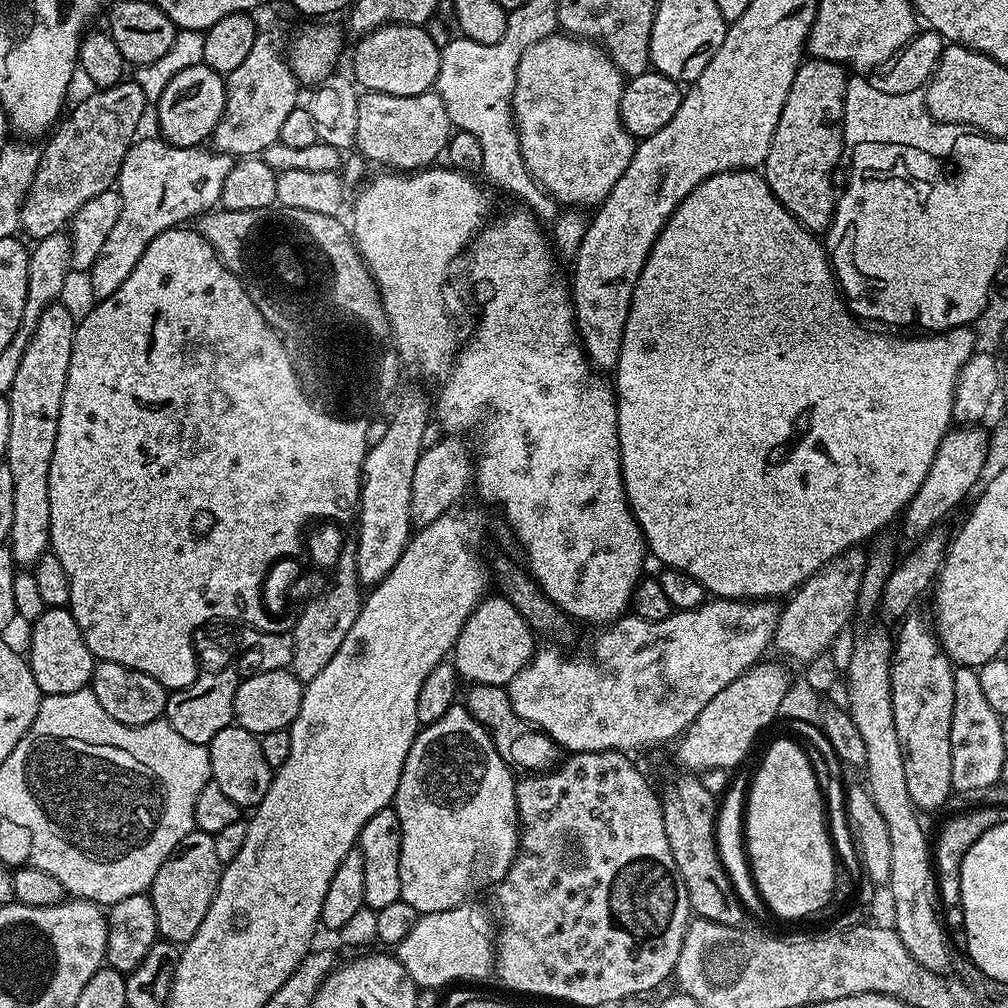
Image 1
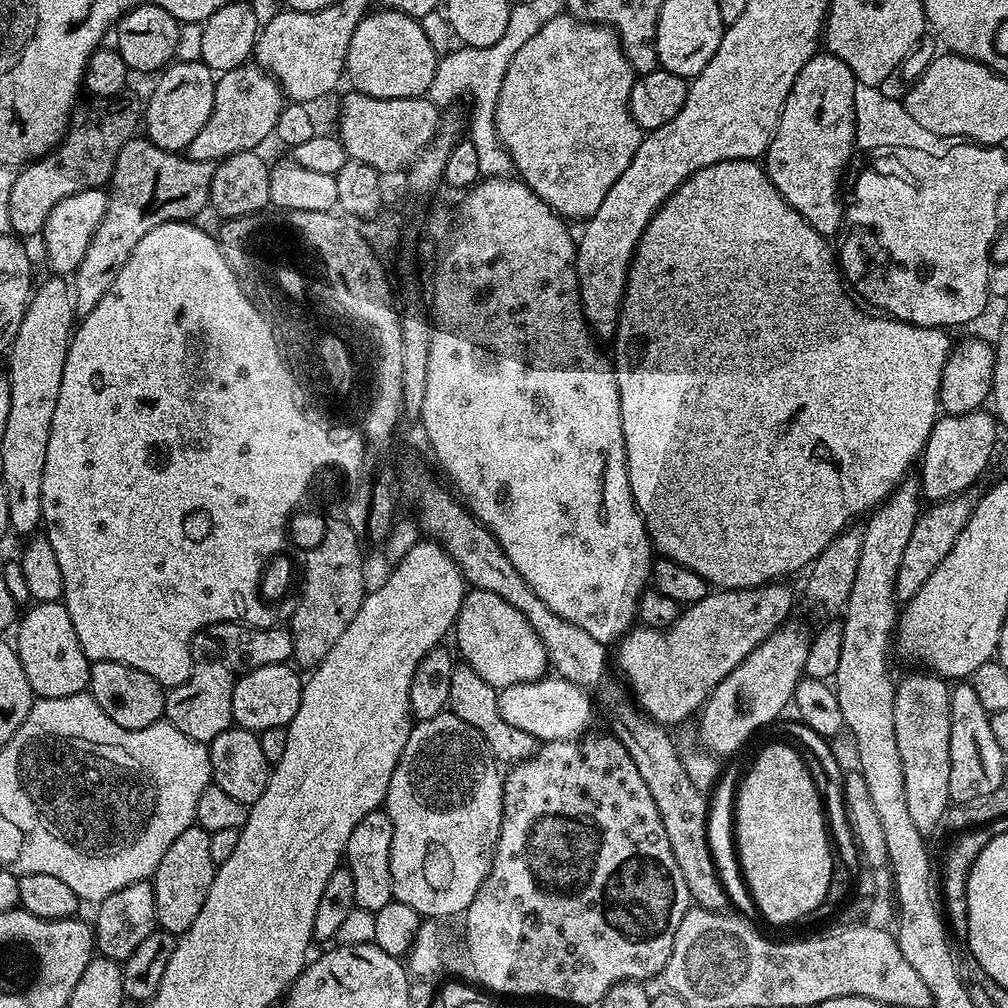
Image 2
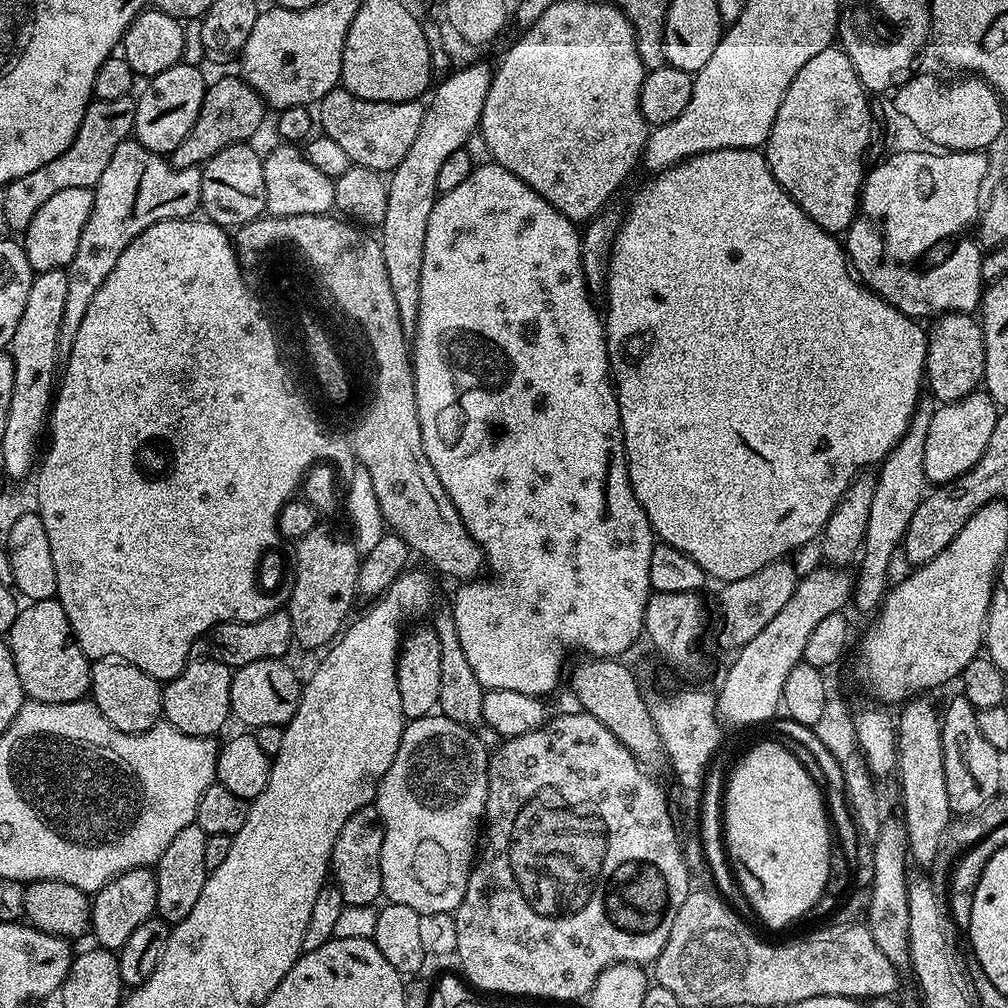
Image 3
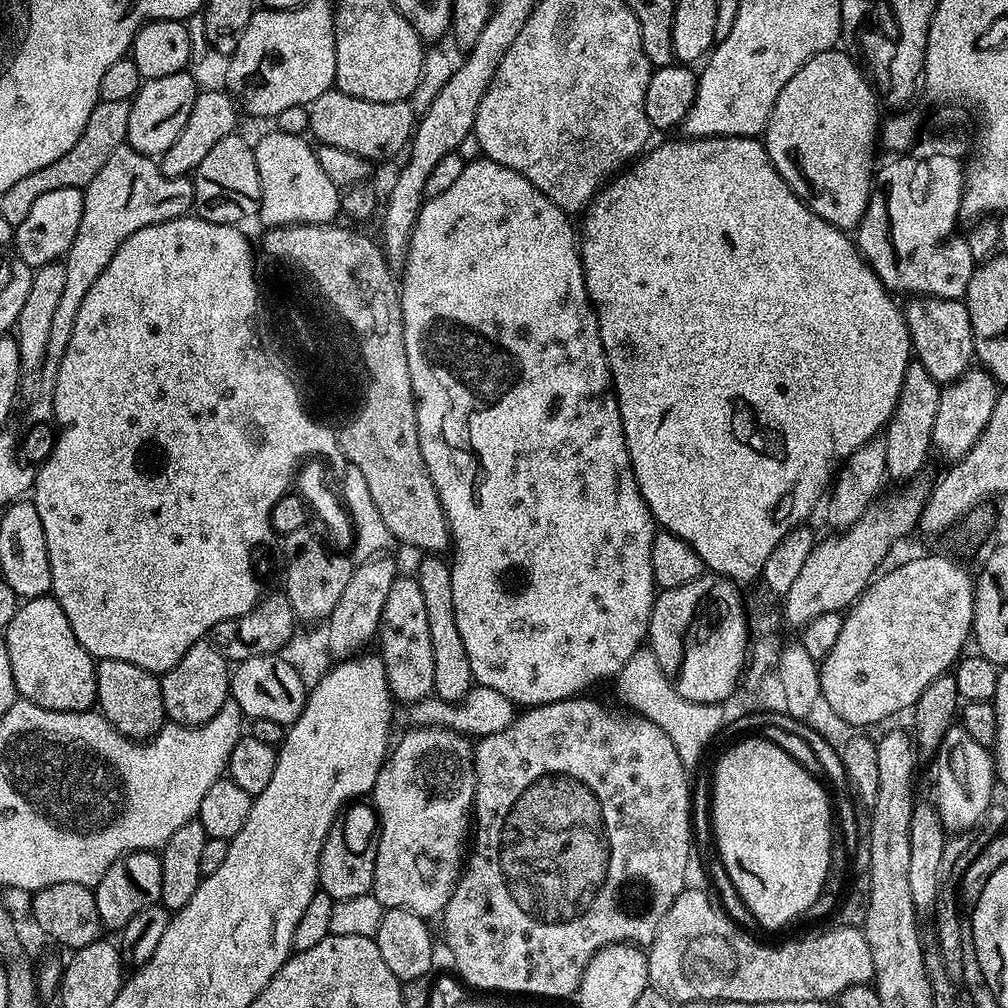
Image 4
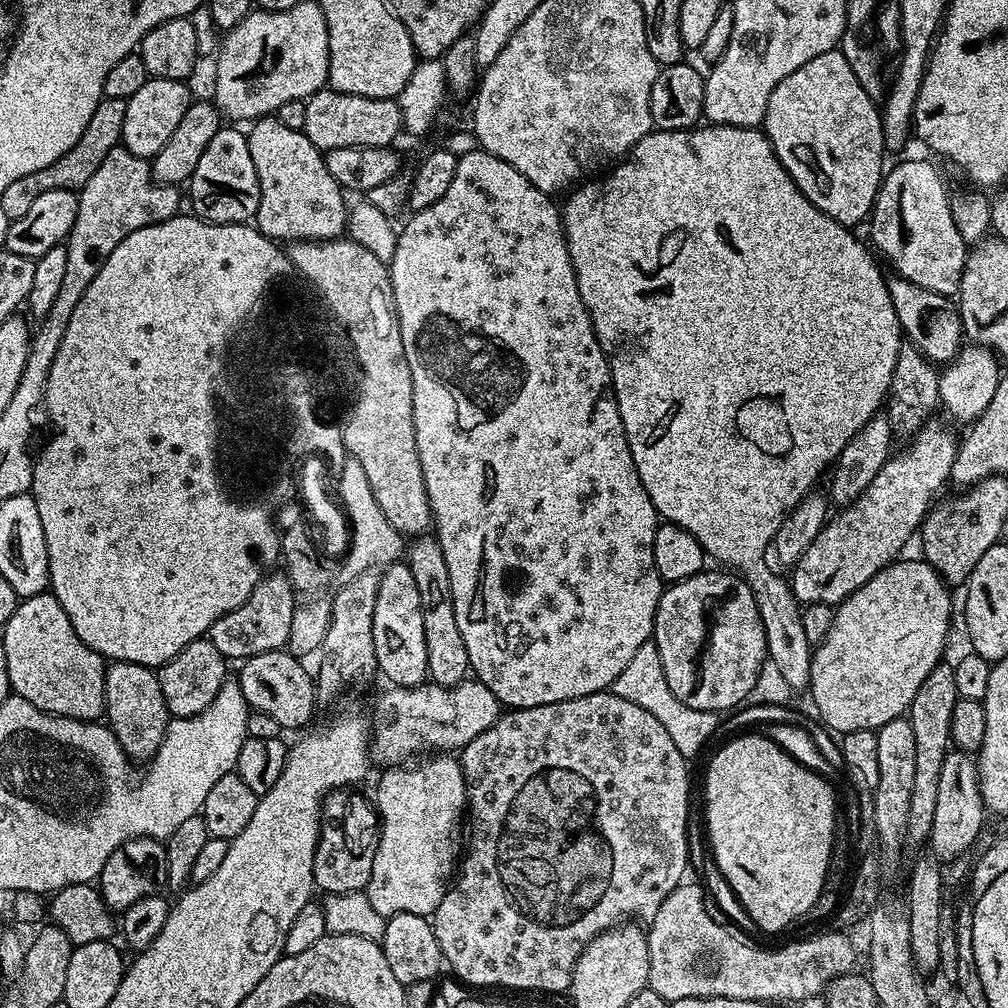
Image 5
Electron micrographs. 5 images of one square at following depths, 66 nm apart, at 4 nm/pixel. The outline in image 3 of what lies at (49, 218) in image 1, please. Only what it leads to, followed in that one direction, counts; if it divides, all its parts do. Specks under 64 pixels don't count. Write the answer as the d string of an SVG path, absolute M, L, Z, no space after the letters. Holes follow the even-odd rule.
M131 95L109 100L93 99L82 118L82 126L78 126L74 142L70 142L70 146L62 150L54 162L46 162L46 166L38 166L38 170L22 174L22 178L12 180L3 189L2 207L6 210L9 229L23 234L30 226L30 218L38 214L38 206L42 206L42 202L53 194L58 194L58 190L95 189L98 178L102 178L102 170L106 170L106 166L110 166L110 158L114 158L114 150L118 150L120 143L133 135L135 113L136 102Z

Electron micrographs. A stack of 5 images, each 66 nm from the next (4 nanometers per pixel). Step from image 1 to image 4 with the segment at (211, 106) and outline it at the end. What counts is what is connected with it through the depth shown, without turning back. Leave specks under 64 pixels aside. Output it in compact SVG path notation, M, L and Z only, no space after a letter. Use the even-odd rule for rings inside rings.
M185 70L178 74L166 74L166 78L154 78L141 83L140 89L130 101L130 126L126 142L131 148L143 156L159 158L166 150L170 150L170 146L174 146L196 101L198 85L190 73Z

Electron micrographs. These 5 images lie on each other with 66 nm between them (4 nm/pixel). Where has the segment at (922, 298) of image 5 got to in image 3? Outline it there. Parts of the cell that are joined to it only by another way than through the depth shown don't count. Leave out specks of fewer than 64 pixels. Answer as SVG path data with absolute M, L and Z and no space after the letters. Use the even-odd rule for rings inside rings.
M946 312L931 321L928 333L926 388L940 404L961 400L984 383L986 350L981 321L967 312ZM933 323L933 324L932 324Z

